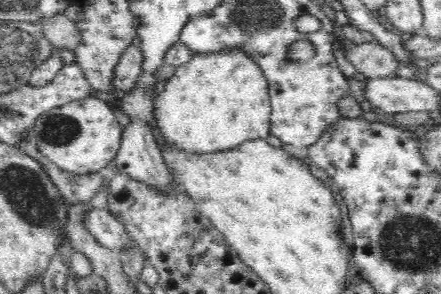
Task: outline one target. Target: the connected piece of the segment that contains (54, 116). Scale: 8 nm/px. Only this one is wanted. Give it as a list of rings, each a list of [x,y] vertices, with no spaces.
[[[89,96],[49,110],[36,120],[31,133],[45,160],[68,173],[83,175],[113,166],[123,131],[124,127],[117,121],[109,102]]]

